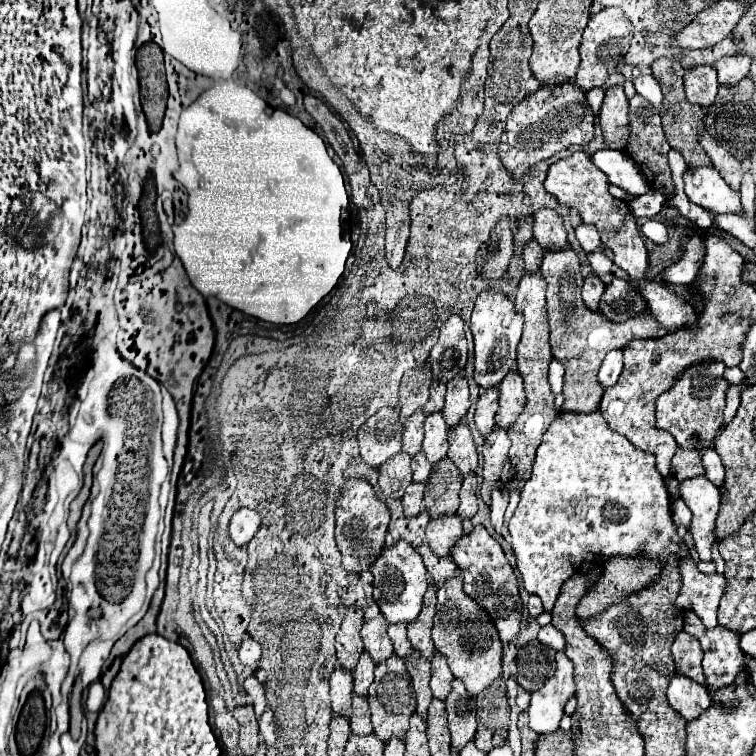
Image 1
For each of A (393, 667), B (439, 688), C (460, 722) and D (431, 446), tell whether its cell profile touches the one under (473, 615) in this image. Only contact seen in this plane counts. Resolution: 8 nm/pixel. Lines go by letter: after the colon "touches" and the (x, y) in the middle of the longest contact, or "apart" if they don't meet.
A: apart
B: touches (447, 663)
C: touches (464, 687)
D: apart

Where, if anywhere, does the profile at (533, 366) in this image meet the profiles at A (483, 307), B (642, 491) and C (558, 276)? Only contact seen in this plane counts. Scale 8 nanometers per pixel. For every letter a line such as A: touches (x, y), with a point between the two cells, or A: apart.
A: touches (521, 331)
B: touches (536, 451)
C: touches (547, 313)

